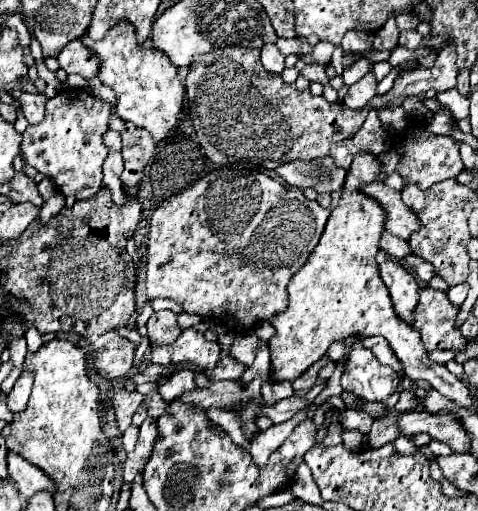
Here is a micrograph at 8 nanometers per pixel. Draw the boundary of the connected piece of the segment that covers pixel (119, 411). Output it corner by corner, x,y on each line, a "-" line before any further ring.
118,391
110,397
112,409
116,413
116,421
118,421
118,429
120,433
124,433
130,423
132,423
132,415
136,413
138,405
142,403
142,395
138,391

